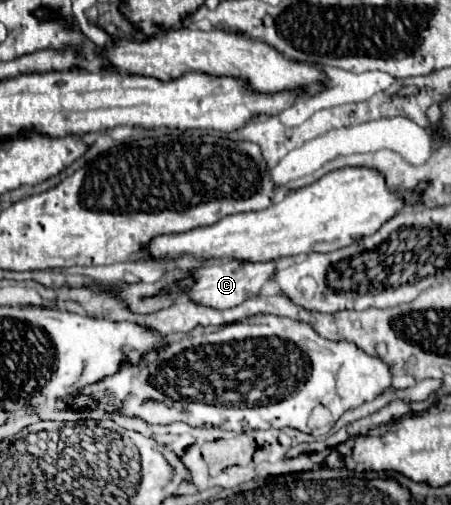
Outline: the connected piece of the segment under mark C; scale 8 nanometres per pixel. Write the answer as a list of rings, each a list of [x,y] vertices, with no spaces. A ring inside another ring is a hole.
[[[207,261],[197,269],[197,281],[193,285],[193,289],[189,291],[191,299],[195,303],[201,305],[211,305],[215,309],[229,309],[229,307],[237,307],[243,301],[247,301],[249,297],[255,297],[259,293],[259,289],[269,283],[273,279],[275,273],[275,261]]]

